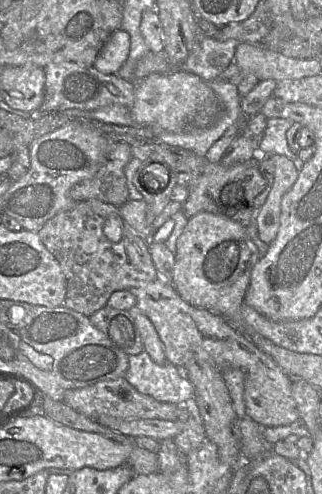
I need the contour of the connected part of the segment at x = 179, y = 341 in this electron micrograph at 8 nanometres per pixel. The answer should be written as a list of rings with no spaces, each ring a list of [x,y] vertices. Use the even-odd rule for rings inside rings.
[[[97,199],[74,201],[49,219],[37,234],[59,262],[65,276],[63,307],[89,317],[107,305],[113,292],[130,291],[136,297],[136,307],[154,325],[168,363],[182,369],[187,360],[197,355],[220,370],[226,367],[241,369],[245,374],[244,402],[249,418],[264,428],[290,425],[300,420],[292,396],[292,379],[226,319],[184,301],[171,282],[159,276],[148,245],[123,221],[119,207]],[[106,217],[114,217],[119,223],[121,238],[117,242],[108,240],[103,234]]]

